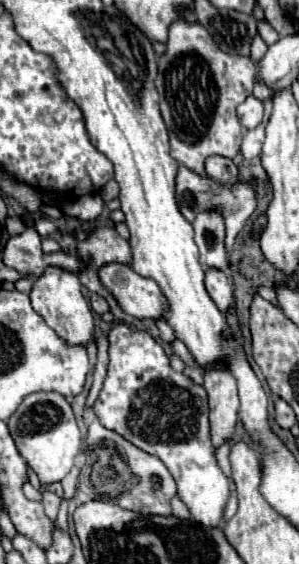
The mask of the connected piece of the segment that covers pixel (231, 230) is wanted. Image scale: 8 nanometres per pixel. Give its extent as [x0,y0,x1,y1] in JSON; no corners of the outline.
[175,166,255,254]

